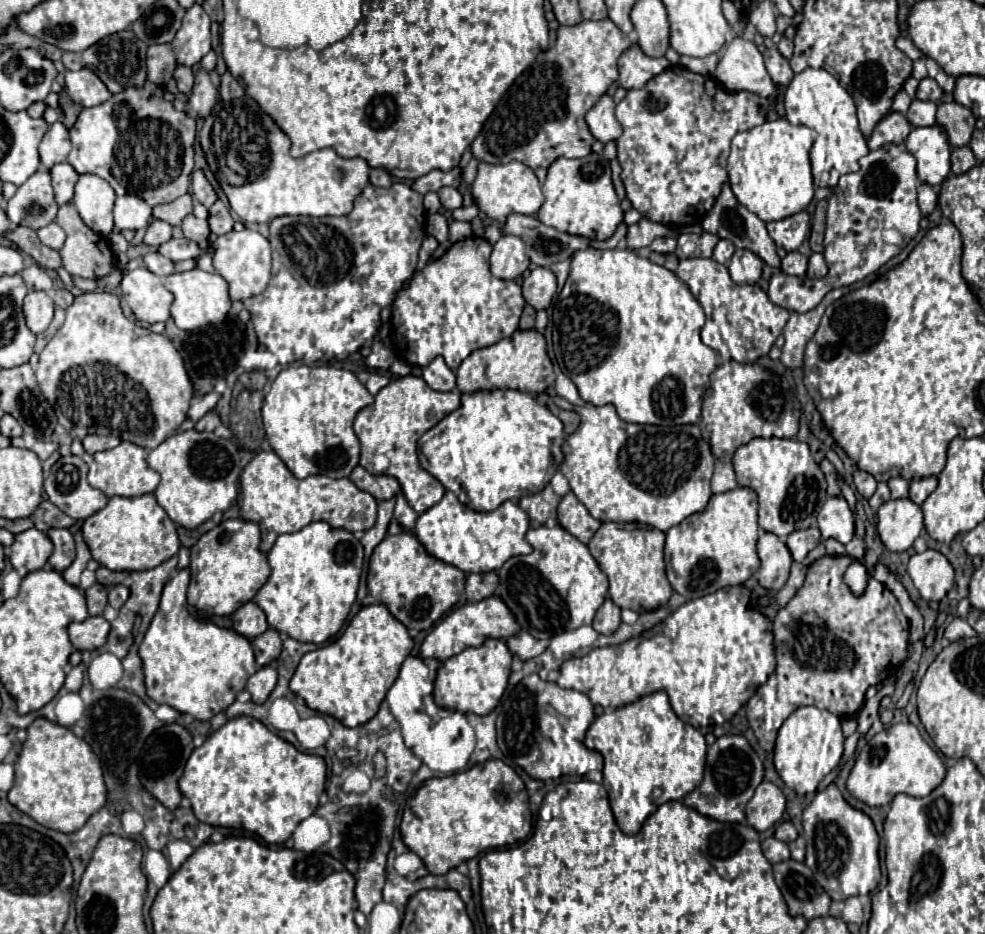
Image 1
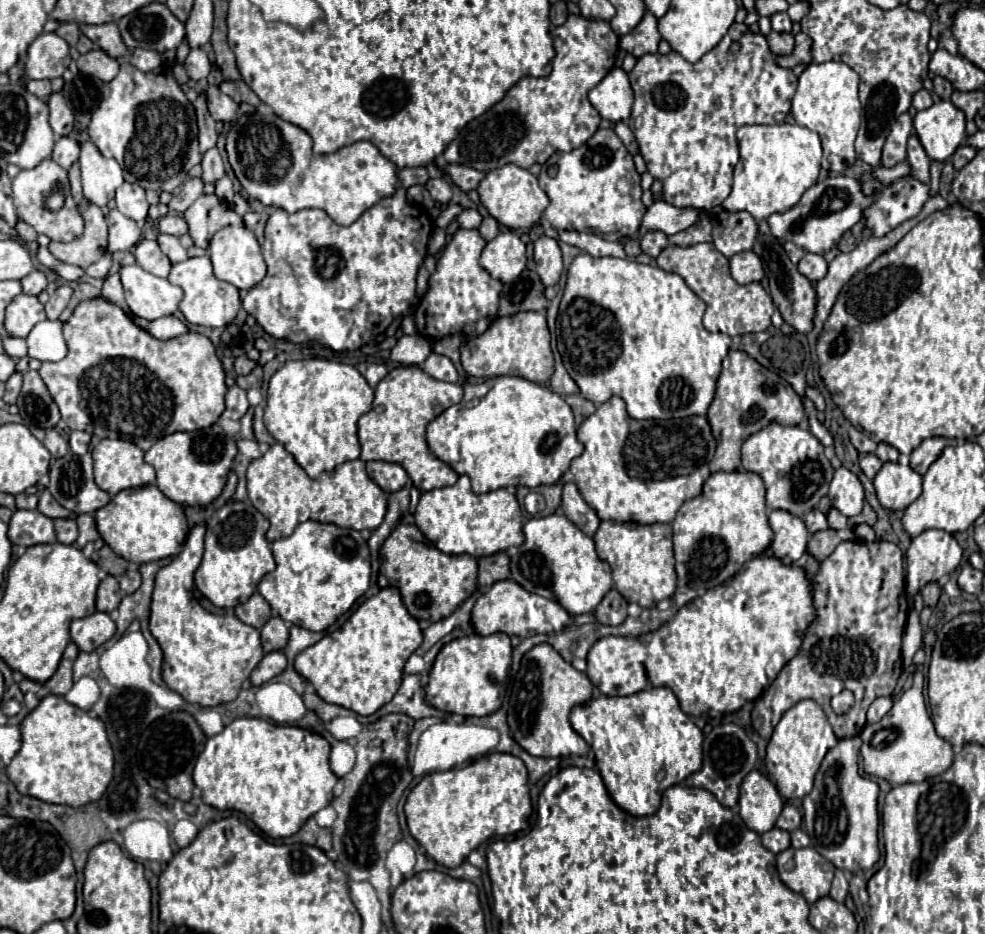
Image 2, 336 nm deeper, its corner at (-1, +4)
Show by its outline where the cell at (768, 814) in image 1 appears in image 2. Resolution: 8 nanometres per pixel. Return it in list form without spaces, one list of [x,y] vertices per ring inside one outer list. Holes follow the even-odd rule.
[[[755,769],[739,787],[739,815],[755,833],[765,833],[775,827],[783,803],[775,785]]]

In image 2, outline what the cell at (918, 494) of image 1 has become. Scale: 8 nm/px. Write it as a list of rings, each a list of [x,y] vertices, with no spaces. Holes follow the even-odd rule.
[[[929,437],[929,439],[925,439],[925,441],[911,453],[911,467],[913,467],[917,473],[925,475],[927,469],[929,469],[929,465],[931,465],[931,463],[941,455],[941,451],[943,451],[945,447],[949,447],[949,445],[955,445],[955,441],[953,441],[953,439],[947,439],[947,437]]]

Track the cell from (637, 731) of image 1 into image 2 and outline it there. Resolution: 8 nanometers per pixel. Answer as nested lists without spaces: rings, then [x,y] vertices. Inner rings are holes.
[[[647,687],[627,697],[597,697],[589,703],[575,705],[571,711],[573,729],[587,741],[595,753],[599,773],[613,801],[627,813],[641,817],[653,815],[659,809],[661,795],[667,787],[683,783],[691,773],[701,769],[701,743],[703,733],[681,711],[675,693],[669,687]]]

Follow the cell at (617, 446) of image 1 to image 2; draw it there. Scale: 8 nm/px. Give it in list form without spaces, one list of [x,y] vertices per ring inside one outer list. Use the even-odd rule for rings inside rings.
[[[611,397],[609,401],[605,401],[603,405],[597,407],[597,411],[587,417],[581,425],[579,425],[579,431],[577,431],[577,439],[585,445],[585,451],[571,461],[571,473],[575,477],[575,485],[579,487],[579,493],[583,495],[583,499],[597,511],[599,519],[611,519],[611,521],[633,521],[633,523],[641,523],[641,525],[653,525],[653,523],[671,523],[677,515],[677,509],[687,501],[687,499],[693,499],[701,493],[701,487],[705,483],[705,479],[711,475],[709,473],[709,461],[713,459],[713,453],[715,453],[715,437],[711,435],[711,427],[709,427],[709,421],[707,417],[687,417],[687,419],[669,419],[669,421],[637,421],[637,419],[631,419],[629,423],[629,415],[627,415],[627,409],[625,409],[625,403],[621,397]]]

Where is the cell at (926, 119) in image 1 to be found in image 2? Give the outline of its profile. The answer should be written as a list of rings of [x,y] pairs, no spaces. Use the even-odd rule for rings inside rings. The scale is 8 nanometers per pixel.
[[[921,89],[921,91],[917,91],[915,95],[913,95],[913,107],[915,109],[927,109],[927,107],[931,107],[933,105],[933,99],[931,99],[931,93],[927,91],[927,89]]]

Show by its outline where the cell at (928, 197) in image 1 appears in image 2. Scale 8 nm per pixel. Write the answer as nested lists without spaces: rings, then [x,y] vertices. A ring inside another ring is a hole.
[[[911,133],[909,141],[907,141],[907,161],[911,163],[913,167],[913,177],[923,181],[923,183],[929,183],[929,165],[931,165],[931,159],[927,157],[921,141],[917,139],[915,133]]]

